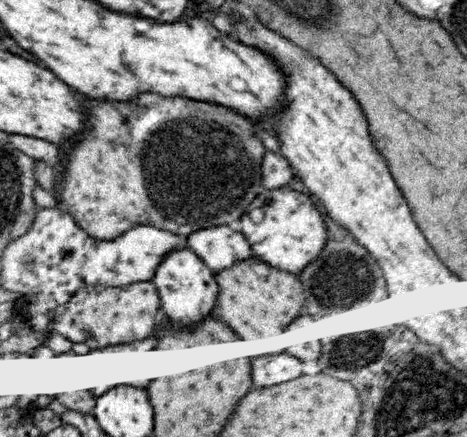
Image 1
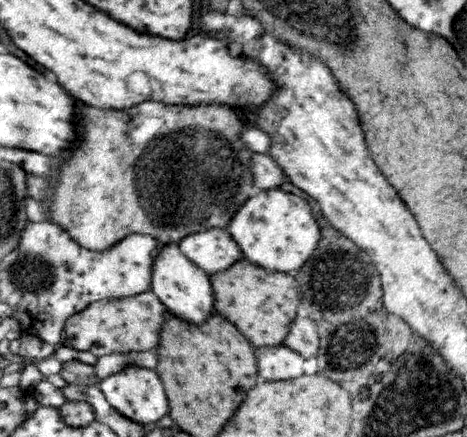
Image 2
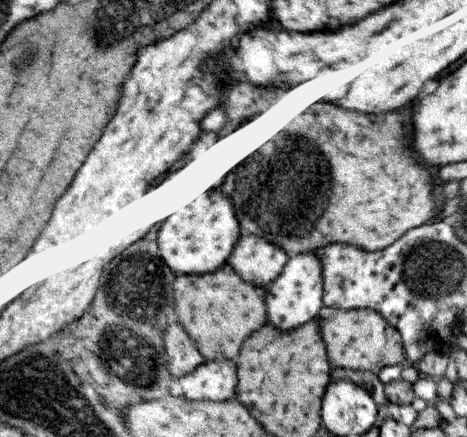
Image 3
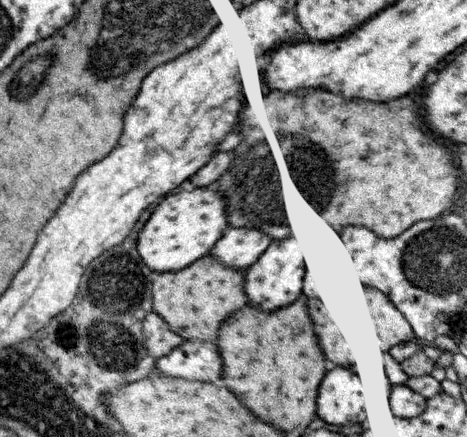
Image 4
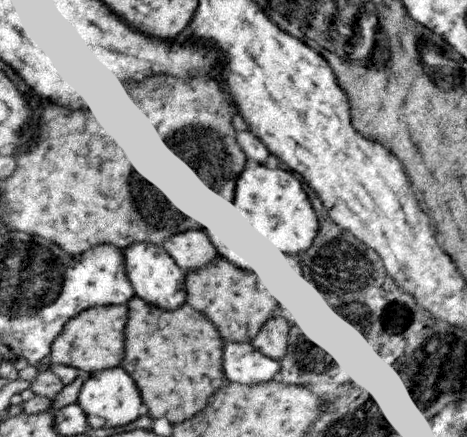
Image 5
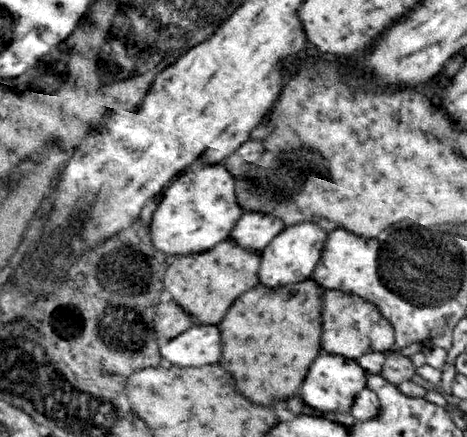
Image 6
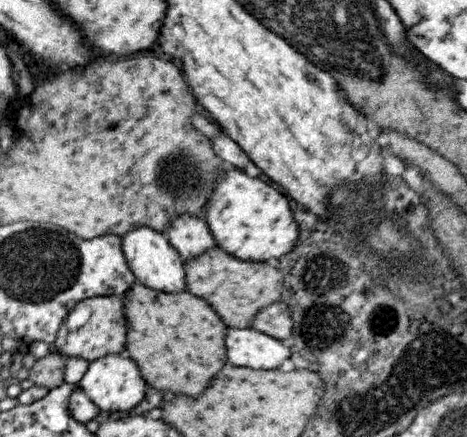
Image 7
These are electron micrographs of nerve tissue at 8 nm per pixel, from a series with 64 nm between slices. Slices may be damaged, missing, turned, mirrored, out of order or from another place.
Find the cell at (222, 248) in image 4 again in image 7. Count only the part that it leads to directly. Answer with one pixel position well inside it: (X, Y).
(189, 236)

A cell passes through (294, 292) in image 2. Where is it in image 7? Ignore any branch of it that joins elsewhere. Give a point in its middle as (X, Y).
(238, 290)

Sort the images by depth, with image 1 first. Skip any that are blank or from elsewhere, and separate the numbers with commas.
1, 2, 3, 4, 5, 6, 7

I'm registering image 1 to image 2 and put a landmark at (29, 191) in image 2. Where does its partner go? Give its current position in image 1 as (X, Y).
(30, 171)

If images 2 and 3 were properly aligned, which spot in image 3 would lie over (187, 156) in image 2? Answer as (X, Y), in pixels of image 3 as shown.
(277, 157)

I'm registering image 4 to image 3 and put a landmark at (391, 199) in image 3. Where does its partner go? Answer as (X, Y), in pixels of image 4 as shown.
(401, 187)

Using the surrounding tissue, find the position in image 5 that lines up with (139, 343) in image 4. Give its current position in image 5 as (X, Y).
(298, 346)

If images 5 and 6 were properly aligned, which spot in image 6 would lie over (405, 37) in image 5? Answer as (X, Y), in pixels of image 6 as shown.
(82, 48)

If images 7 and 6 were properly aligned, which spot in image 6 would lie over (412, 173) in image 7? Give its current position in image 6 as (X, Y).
(42, 179)

